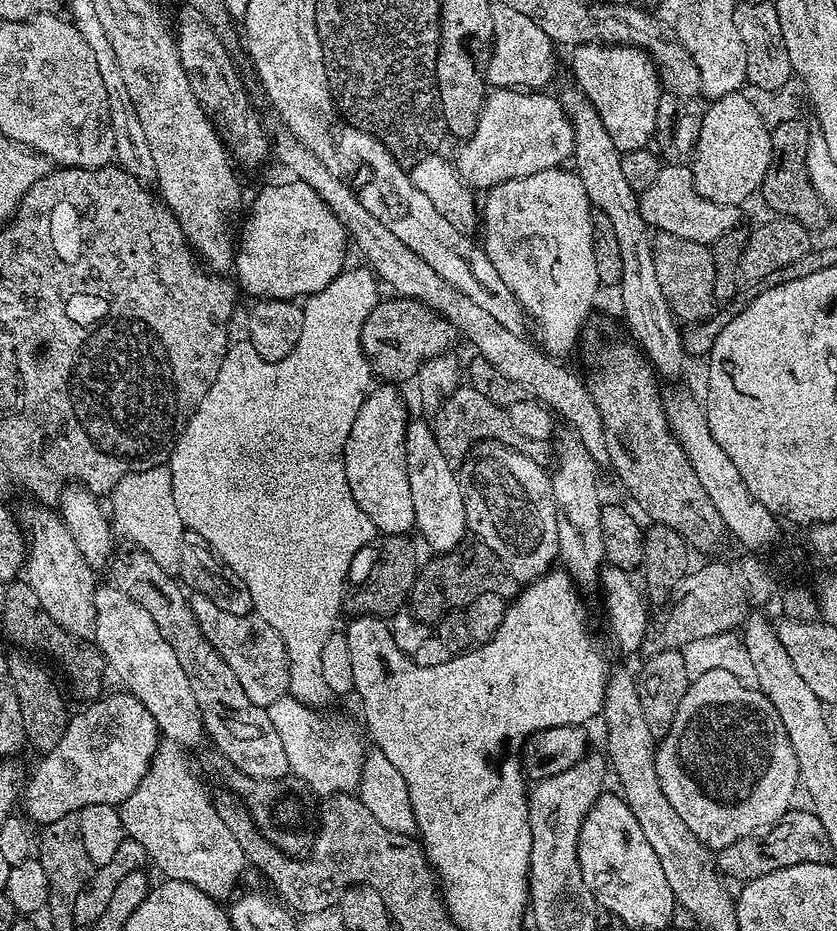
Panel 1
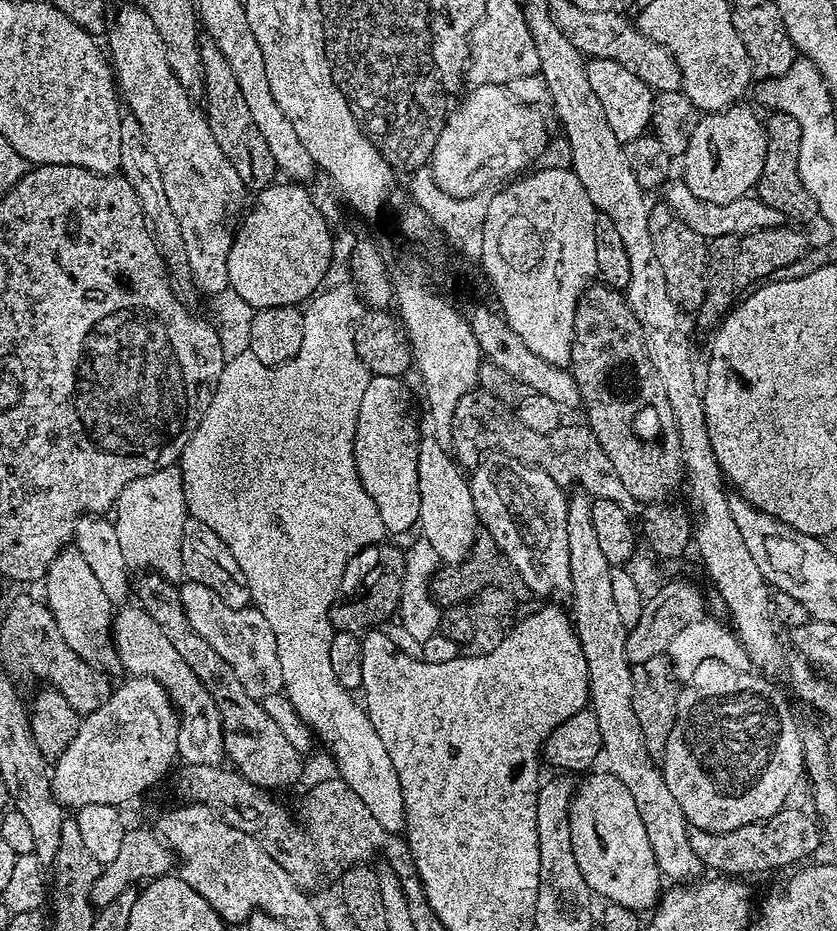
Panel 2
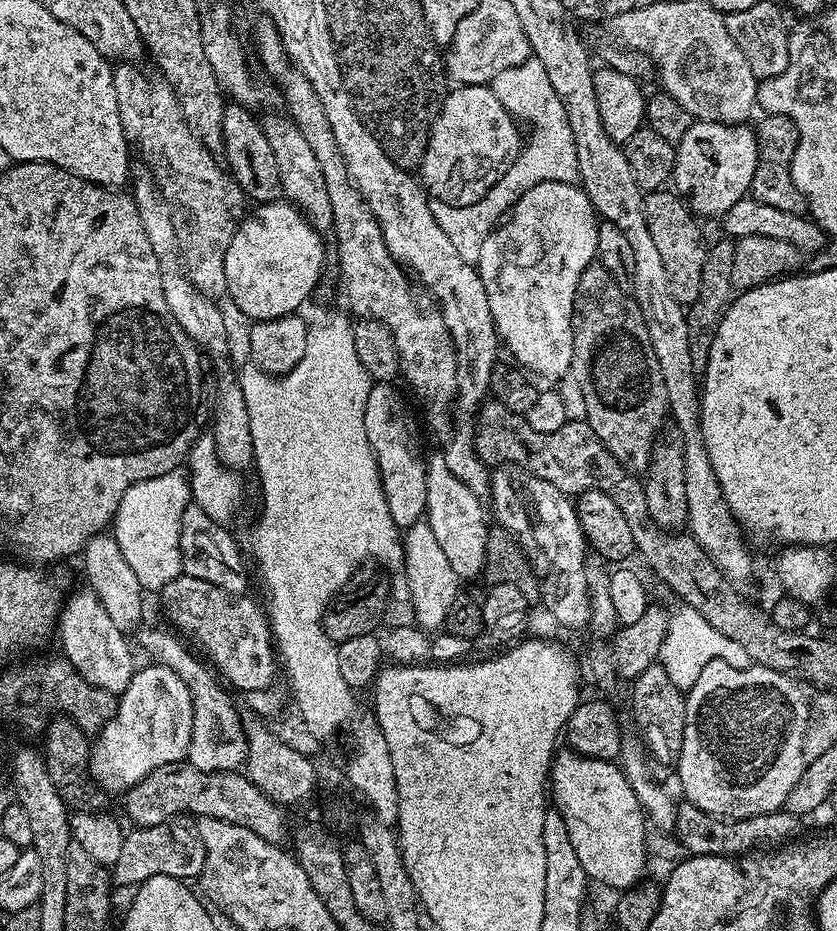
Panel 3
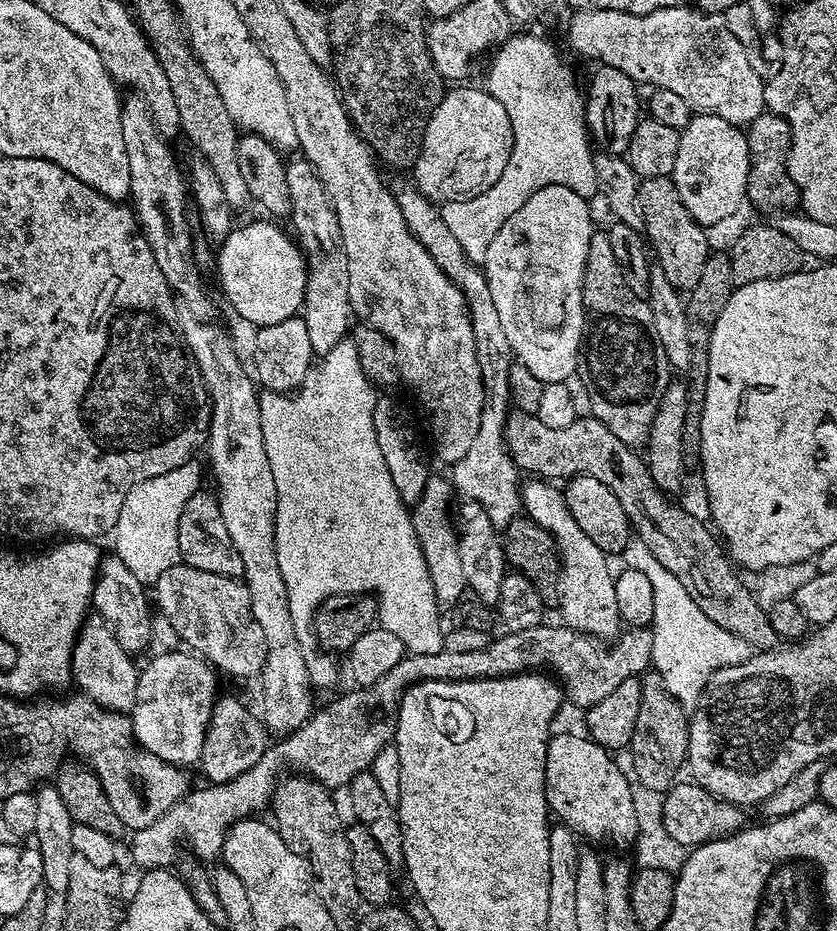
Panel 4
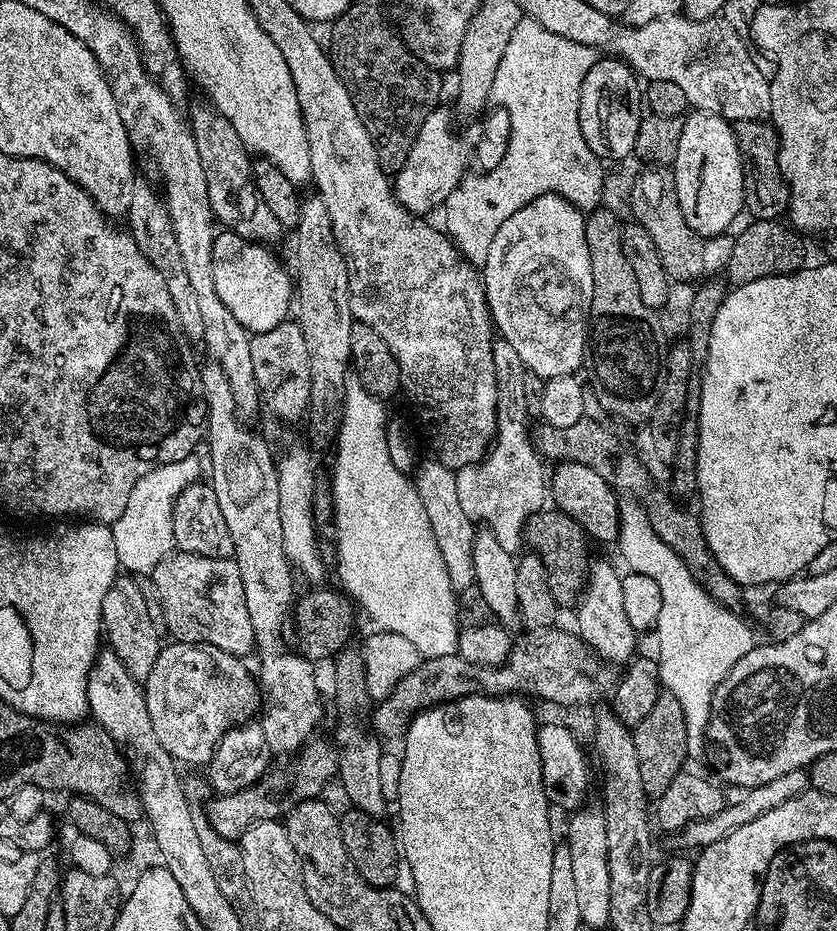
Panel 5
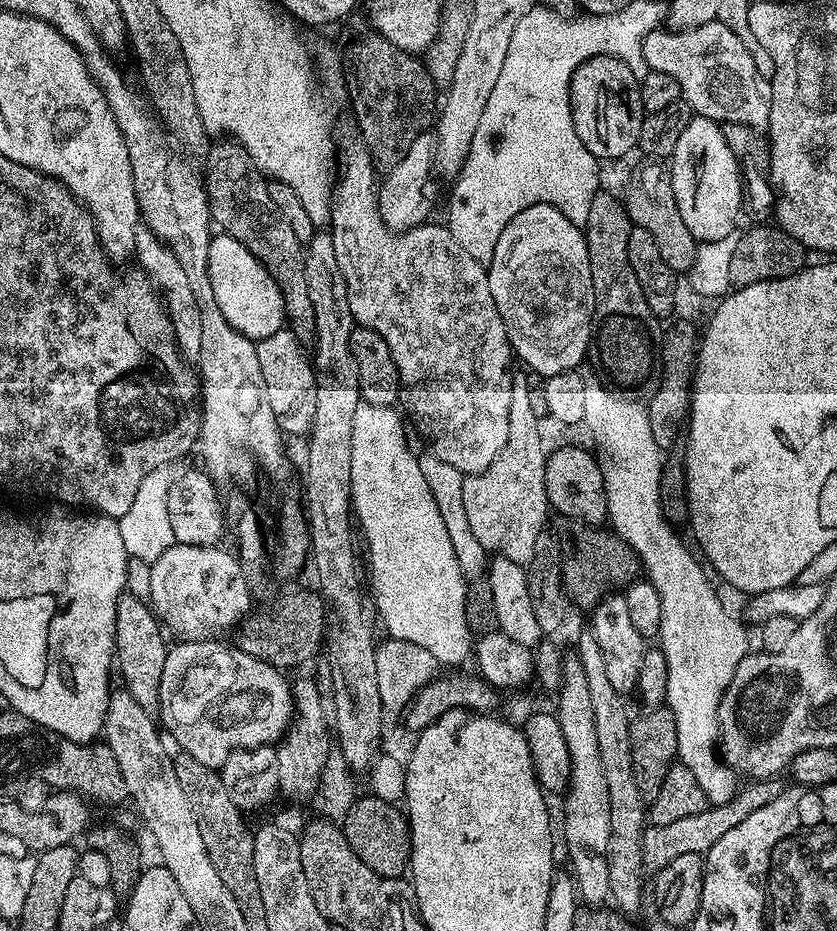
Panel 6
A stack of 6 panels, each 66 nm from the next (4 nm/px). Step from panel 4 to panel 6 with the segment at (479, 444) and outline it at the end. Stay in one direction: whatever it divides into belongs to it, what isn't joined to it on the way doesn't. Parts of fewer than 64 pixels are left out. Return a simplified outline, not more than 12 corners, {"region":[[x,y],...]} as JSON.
{"region":[[512,377],[506,446],[465,475],[485,553],[531,565],[549,519],[544,436]]}

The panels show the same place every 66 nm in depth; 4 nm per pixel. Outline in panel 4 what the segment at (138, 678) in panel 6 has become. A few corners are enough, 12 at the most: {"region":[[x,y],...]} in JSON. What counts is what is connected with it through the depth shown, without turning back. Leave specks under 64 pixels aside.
{"region":[[120,556],[101,559],[92,608],[122,649],[152,640],[145,584]]}

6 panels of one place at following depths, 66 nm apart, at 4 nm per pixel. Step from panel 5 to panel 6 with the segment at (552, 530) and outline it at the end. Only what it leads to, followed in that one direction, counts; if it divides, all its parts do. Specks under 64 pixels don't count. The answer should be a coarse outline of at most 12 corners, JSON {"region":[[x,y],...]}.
{"region":[[557,515],[567,599],[591,610],[640,560],[612,529]]}

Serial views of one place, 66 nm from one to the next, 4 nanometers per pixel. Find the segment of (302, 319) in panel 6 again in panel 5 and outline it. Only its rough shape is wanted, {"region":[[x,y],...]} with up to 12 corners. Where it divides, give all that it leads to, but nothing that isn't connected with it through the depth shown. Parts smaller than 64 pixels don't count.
{"region":[[211,103],[190,127],[213,217],[246,242],[282,229],[252,177],[254,160]]}

